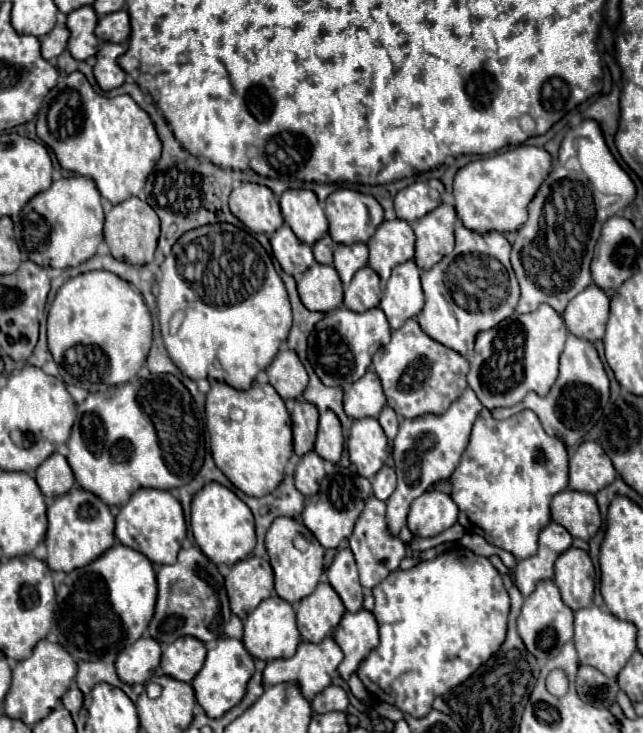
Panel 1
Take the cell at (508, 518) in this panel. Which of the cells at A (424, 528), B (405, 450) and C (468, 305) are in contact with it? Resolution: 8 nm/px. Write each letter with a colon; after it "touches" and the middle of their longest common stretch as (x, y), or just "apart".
A: touches (456, 506)
B: touches (466, 443)
C: apart

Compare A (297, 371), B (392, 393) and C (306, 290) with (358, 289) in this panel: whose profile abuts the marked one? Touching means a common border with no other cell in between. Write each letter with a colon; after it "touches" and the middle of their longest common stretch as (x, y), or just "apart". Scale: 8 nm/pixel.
A: apart
B: apart
C: touches (343, 295)

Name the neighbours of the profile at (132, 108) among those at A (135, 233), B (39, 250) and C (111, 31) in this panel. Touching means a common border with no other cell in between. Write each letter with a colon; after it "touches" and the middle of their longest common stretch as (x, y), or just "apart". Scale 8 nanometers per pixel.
A: touches (124, 199)
B: touches (88, 178)
C: apart

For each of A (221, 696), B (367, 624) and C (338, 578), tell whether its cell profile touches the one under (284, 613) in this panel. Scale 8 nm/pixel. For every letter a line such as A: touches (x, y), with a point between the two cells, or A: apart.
A: touches (246, 649)
B: apart
C: apart

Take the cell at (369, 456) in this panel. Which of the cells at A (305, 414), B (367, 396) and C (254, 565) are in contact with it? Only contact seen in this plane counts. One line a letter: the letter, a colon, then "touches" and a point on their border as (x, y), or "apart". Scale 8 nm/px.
A: apart
B: touches (366, 416)
C: apart

